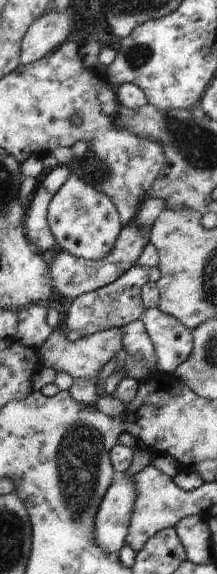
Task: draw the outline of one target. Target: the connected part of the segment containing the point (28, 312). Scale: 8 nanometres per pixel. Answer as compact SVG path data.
M33 304L18 310L19 325L16 340L39 352L54 330L47 323L48 309L48 304Z

